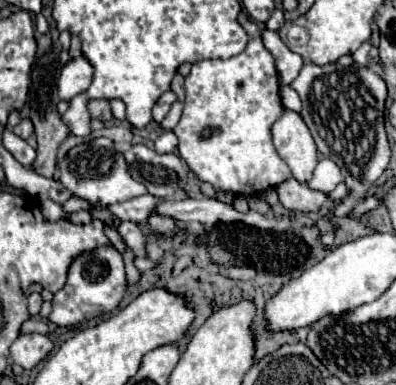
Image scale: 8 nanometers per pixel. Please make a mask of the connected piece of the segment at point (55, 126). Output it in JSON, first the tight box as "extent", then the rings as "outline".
{"extent":[29,48,69,178],"outline":[[[51,48],[45,56],[41,56],[37,60],[37,64],[33,66],[33,84],[31,84],[31,92],[29,92],[29,104],[31,104],[31,122],[35,126],[35,134],[37,134],[37,158],[33,162],[33,170],[41,176],[51,178],[55,172],[55,160],[57,160],[57,150],[61,146],[61,142],[69,136],[69,126],[63,122],[61,114],[57,112],[57,78],[59,72],[63,68],[63,64],[59,62],[59,52],[61,48]]]}

